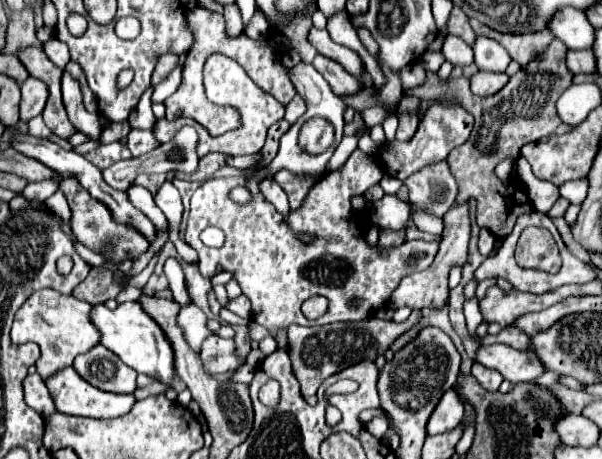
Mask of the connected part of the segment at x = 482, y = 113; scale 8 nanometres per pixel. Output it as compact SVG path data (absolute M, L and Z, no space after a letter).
M559 40L551 42L551 46L535 58L535 62L529 62L525 68L521 68L509 84L495 96L475 96L471 94L469 80L457 78L443 82L437 74L427 72L427 86L421 86L419 90L411 90L409 94L419 98L433 98L433 100L447 100L455 98L463 110L467 110L473 116L473 130L465 144L451 150L447 156L447 164L451 174L457 180L459 194L455 198L454 205L465 202L467 198L477 200L477 224L491 230L499 240L503 240L513 224L515 218L527 210L531 210L529 196L521 188L521 184L503 184L495 174L493 168L499 160L507 156L519 156L519 148L527 142L535 142L543 136L549 136L555 132L555 128L561 124L555 102L557 98L571 86L573 74L565 66L565 54L567 46Z

